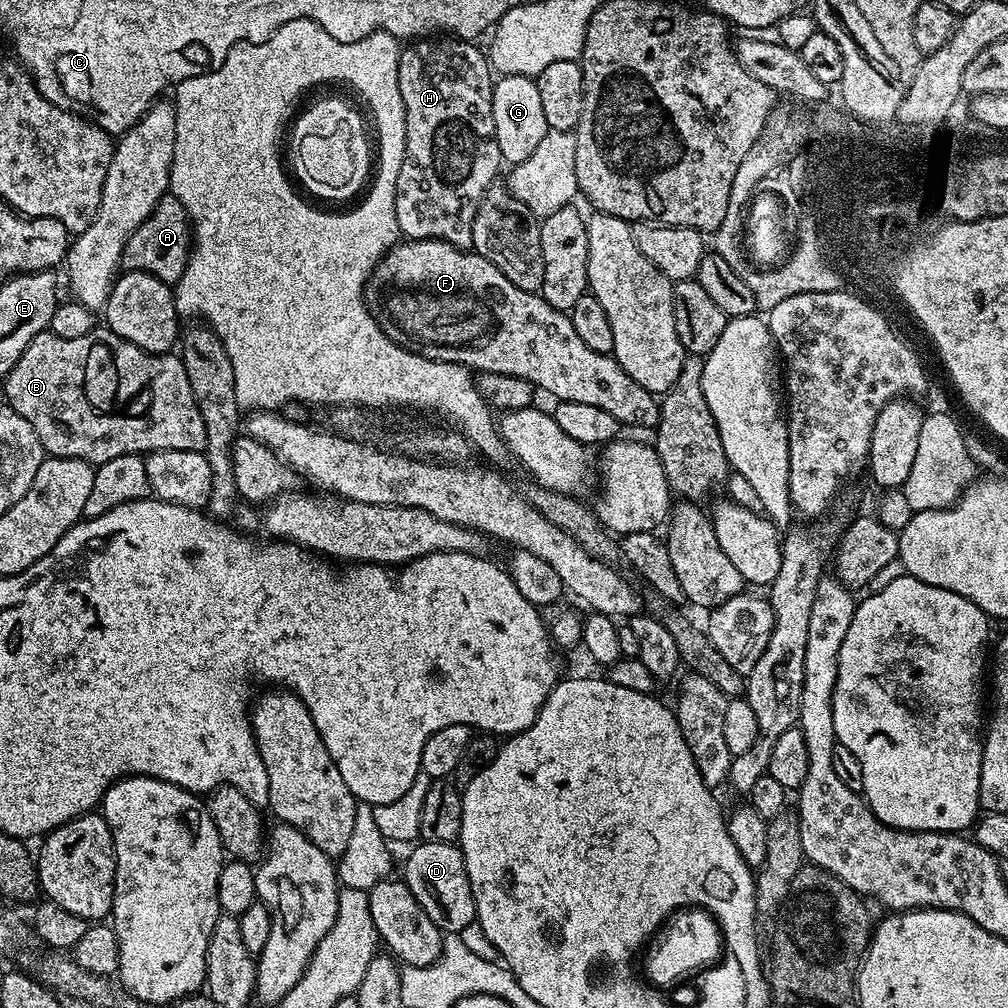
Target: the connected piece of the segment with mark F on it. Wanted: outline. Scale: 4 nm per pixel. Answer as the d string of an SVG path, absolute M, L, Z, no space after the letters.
M441 240L398 242L380 259L364 284L364 304L372 311L378 326L394 343L407 352L438 362L464 364L476 372L493 372L499 376L517 376L528 380L541 393L549 392L557 401L586 402L599 406L618 418L621 425L637 424L655 429L660 422L657 397L638 386L611 354L598 354L582 343L567 312L554 310L550 302L535 293L522 290L475 250L455 248Z

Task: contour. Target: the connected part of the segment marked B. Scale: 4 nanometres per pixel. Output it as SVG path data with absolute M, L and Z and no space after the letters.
M100 326L91 332L82 334L82 338L58 338L51 330L39 332L22 350L22 358L14 362L14 370L10 370L8 375L3 377L4 396L7 407L13 408L38 434L40 444L44 447L48 456L65 456L66 458L78 458L87 464L99 466L110 462L110 458L122 458L123 456L139 456L141 454L151 454L154 452L203 452L206 446L206 427L202 420L202 413L198 410L194 393L190 386L190 380L186 374L186 366L183 365L181 357L176 354L161 354L158 352L147 352L130 342L126 342L118 334L109 332L107 327Z

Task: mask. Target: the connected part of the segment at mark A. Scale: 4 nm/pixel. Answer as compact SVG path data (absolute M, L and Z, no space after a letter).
M169 194L160 199L150 218L146 218L146 222L142 222L138 230L134 230L130 242L126 242L122 264L125 269L149 272L163 284L175 286L178 278L182 278L182 270L186 270L193 243L192 221L188 219L182 202Z

